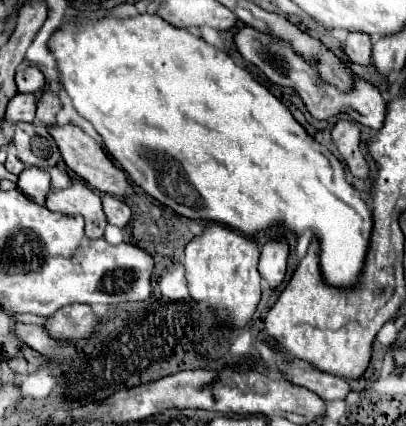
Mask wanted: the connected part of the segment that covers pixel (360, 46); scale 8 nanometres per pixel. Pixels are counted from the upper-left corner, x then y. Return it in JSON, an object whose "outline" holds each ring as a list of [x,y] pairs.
{"outline":[[[348,32],[348,38],[344,42],[344,52],[350,62],[354,64],[370,64],[372,56],[372,42],[368,34],[362,32]]]}

